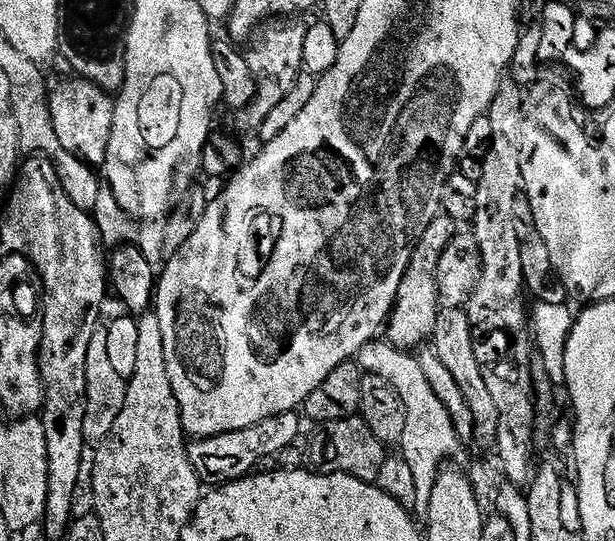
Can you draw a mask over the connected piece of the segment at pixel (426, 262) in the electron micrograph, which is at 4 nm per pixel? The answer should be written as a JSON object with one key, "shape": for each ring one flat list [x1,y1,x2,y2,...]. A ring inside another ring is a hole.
{"shape":[[445,215,432,219,432,223,428,223,428,231,420,235,420,243,416,243,412,251,412,259,404,271,404,279,400,279,398,298,394,300,394,309,388,318,388,340,396,348,414,351,417,350,417,345,422,345,425,341,427,344,433,338,440,312,436,271,440,267,444,251,448,251,448,243,452,243,455,235,456,223]]}

